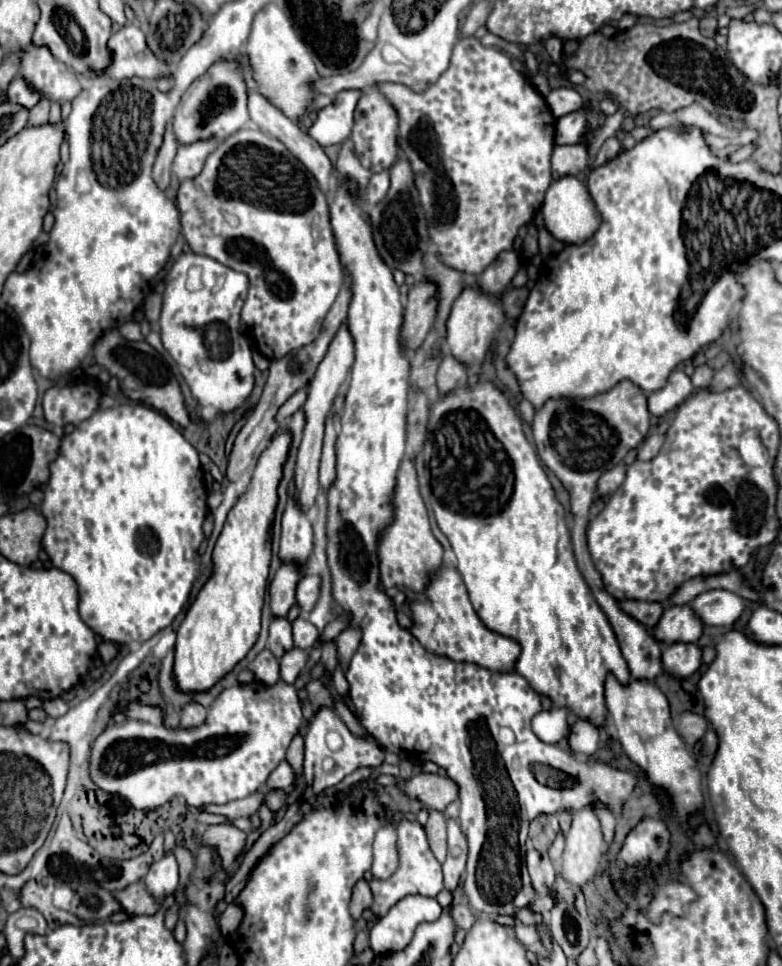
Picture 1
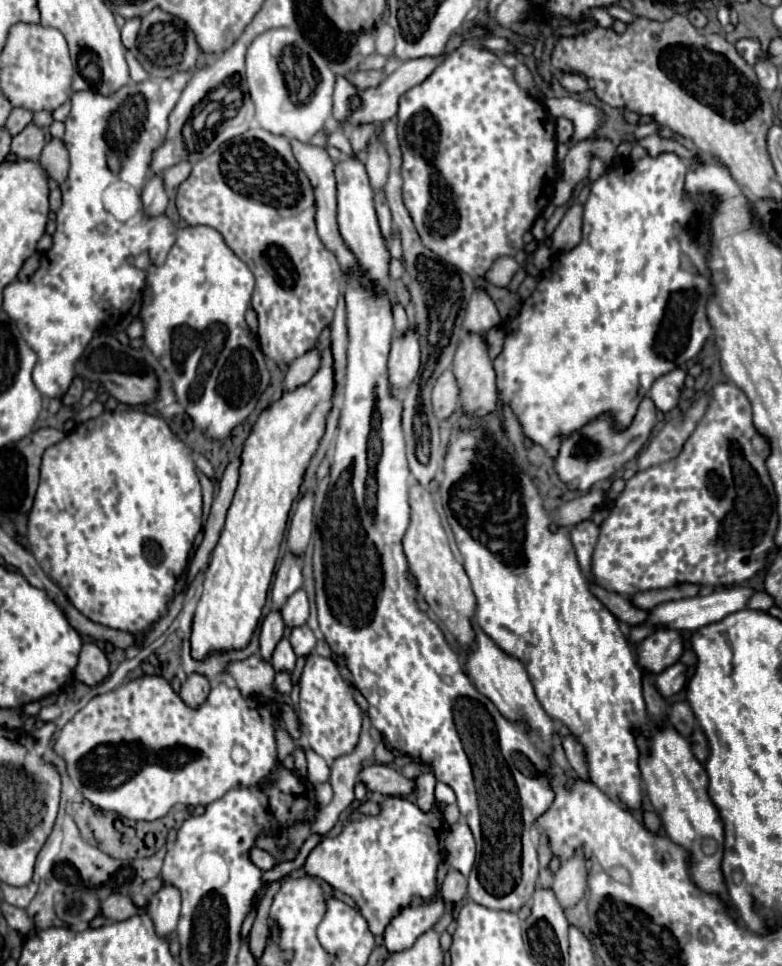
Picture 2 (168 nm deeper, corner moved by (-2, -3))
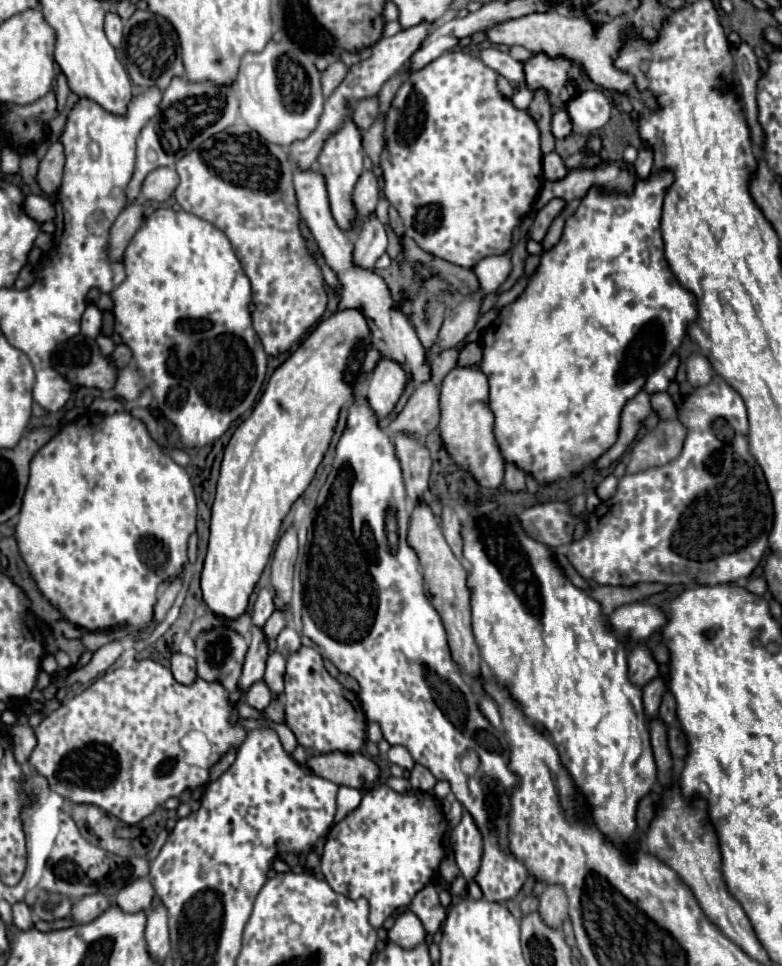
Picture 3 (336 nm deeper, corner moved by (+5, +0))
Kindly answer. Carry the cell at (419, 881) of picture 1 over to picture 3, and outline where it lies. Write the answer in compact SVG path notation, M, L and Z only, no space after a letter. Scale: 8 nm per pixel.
M386 783L374 785L364 793L364 799L354 813L332 825L330 833L326 835L320 871L336 893L342 893L350 899L366 897L370 903L370 925L380 929L394 911L408 907L414 895L432 881L440 861L446 855L446 837L448 821L442 815L440 803L430 793L396 793Z

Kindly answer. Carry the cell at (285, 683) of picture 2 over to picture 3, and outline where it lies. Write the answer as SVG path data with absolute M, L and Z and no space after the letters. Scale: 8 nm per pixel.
M264 681L254 683L250 687L250 693L246 693L246 703L250 703L250 707L254 707L258 711L264 711L270 705L270 701L272 701L272 693Z

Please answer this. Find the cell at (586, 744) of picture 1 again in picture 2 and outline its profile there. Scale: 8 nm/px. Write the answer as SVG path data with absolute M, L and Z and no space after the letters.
M565 736L563 738L563 748L567 752L567 760L571 768L575 770L575 776L583 782L589 782L589 770L585 764L585 748L575 736Z

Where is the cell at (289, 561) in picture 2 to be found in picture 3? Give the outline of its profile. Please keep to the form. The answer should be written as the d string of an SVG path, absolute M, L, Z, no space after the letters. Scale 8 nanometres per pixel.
M260 591L258 593L258 599L254 603L254 611L252 611L252 623L256 627L262 627L268 617L274 613L274 599L272 599L272 593L270 591Z

